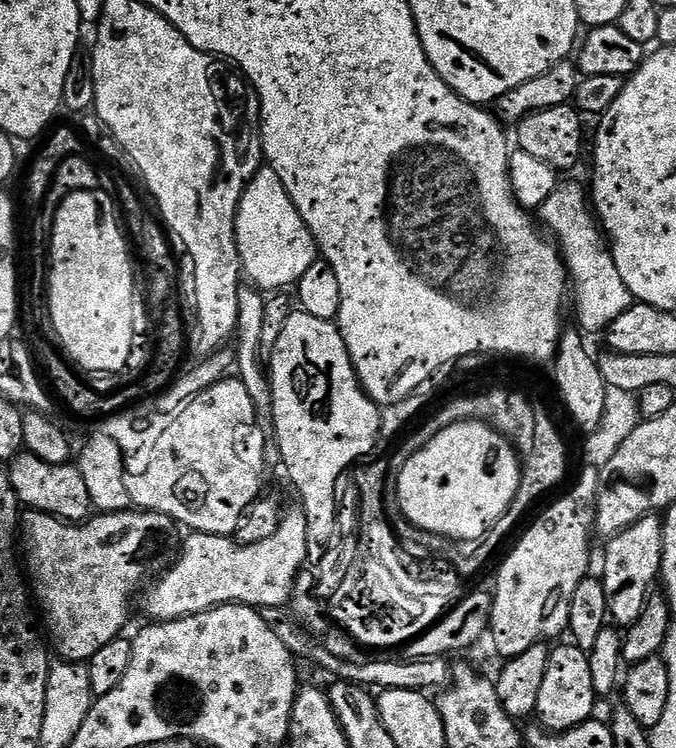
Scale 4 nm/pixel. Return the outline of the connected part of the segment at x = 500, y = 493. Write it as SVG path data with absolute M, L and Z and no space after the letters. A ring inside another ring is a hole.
M463 420L446 426L446 430L439 432L406 462L406 466L402 466L394 480L400 515L416 528L446 536L453 542L475 542L496 525L502 514L506 514L516 497L521 475L521 457L500 432L481 420Z

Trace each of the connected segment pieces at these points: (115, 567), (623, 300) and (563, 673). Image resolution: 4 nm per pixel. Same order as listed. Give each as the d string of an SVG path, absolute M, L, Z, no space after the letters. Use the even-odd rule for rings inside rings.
M31 510L19 517L18 536L24 539L30 592L38 605L39 615L40 612L44 615L44 624L48 627L47 639L56 640L55 655L59 659L87 662L94 653L102 650L102 646L106 646L106 642L117 639L123 633L120 631L128 624L132 595L139 590L144 575L151 570L152 559L163 550L164 536L160 532L168 527L170 521L161 512L143 510L101 512L78 524L65 523L56 516Z
M568 180L565 184L564 181L557 183L554 194L550 194L550 198L546 198L546 202L538 210L538 218L543 225L549 224L556 231L555 239L558 241L560 254L564 257L569 273L576 275L577 272L581 282L584 283L584 313L578 321L581 333L603 333L612 325L614 318L619 318L620 315L626 314L626 310L630 310L634 297L630 294L630 286L626 286L626 281L622 279L622 274L618 274L618 266L612 257L612 249L606 243L606 237L594 215L594 209L586 195L585 185L583 188L576 180Z
M571 642L557 643L549 651L546 662L546 678L542 682L542 690L538 693L538 706L534 716L549 732L569 732L580 724L585 724L593 719L598 703L598 697L594 690L594 677L590 674L590 662L588 653L576 647Z

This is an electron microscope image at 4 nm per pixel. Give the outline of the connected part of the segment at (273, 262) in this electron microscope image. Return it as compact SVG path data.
M267 166L244 189L240 209L236 212L236 245L242 272L253 285L261 290L288 290L296 285L318 259L316 239L310 234L306 222L298 214L282 178Z

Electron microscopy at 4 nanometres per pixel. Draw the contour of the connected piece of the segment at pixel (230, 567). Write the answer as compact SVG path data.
M295 506L283 513L278 530L266 538L266 542L237 544L232 536L215 536L205 532L192 532L184 540L184 549L176 560L176 565L153 586L144 600L148 611L147 619L152 622L177 620L190 614L205 612L218 604L249 604L257 610L266 606L284 608L291 601L296 586L296 578L308 564L308 527L303 507Z

